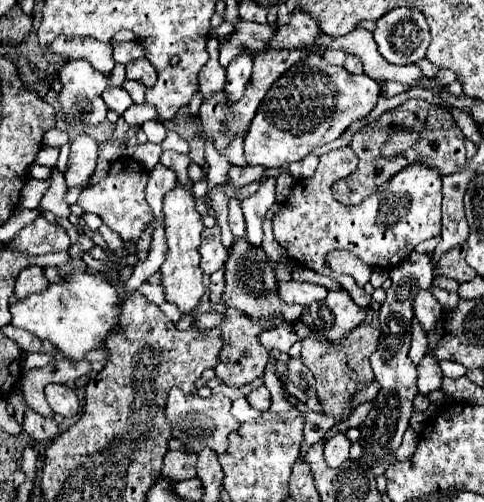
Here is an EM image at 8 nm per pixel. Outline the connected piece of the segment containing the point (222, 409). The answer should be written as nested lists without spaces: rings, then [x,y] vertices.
[[[173,387],[169,391],[167,399],[167,419],[173,427],[173,435],[181,439],[187,445],[187,451],[199,453],[205,447],[211,447],[217,453],[223,453],[227,447],[227,437],[231,431],[235,431],[241,423],[231,415],[231,399],[225,395],[213,395],[213,397],[199,397],[199,395],[185,395],[181,389]]]

